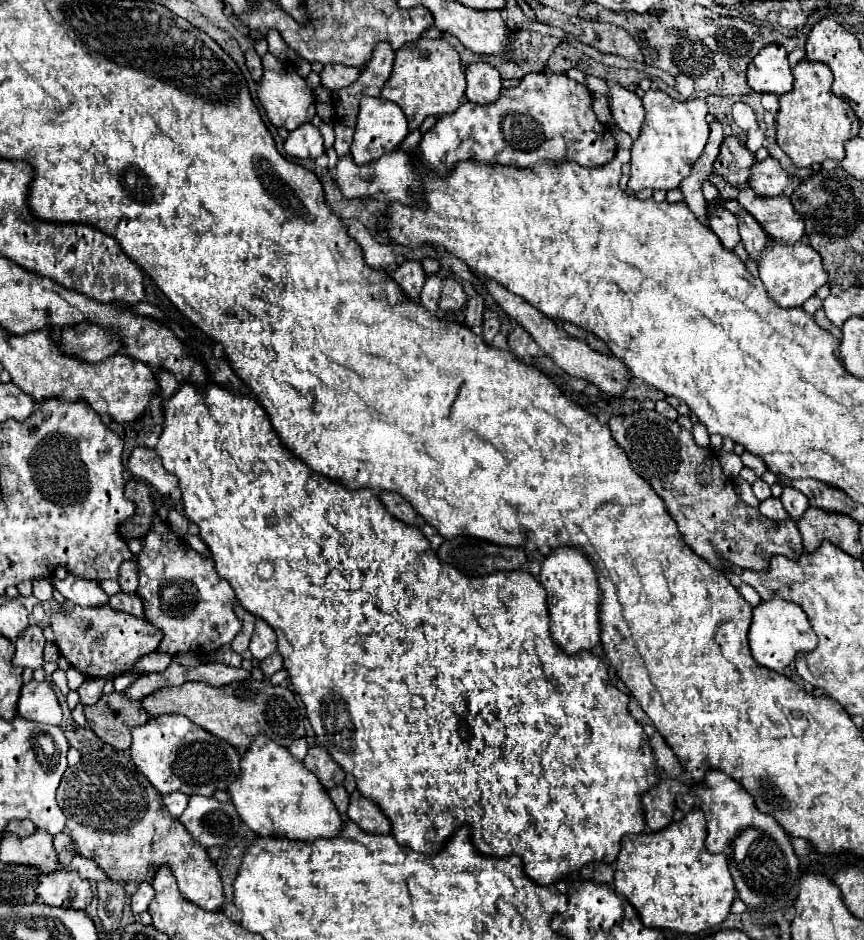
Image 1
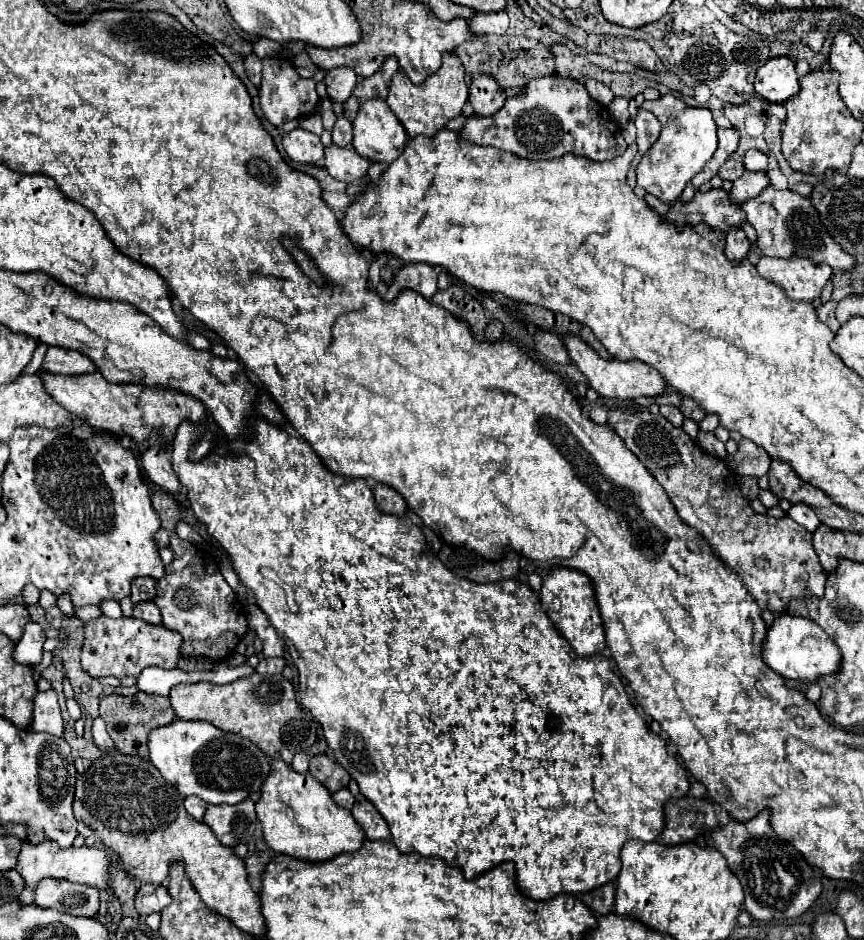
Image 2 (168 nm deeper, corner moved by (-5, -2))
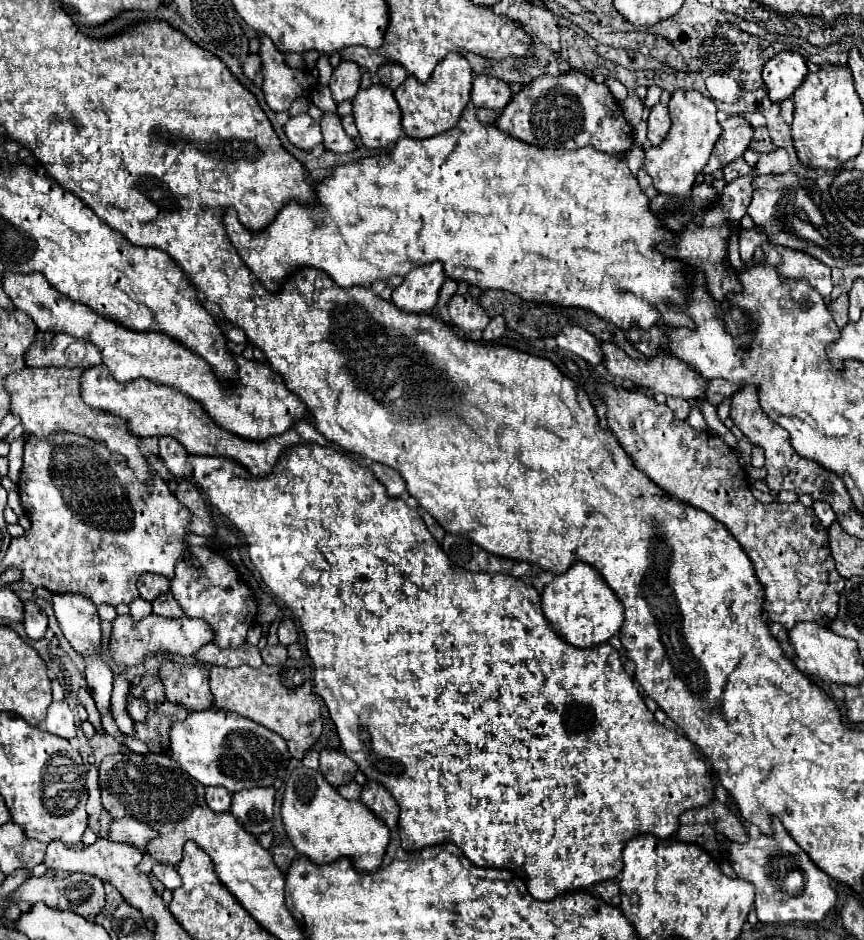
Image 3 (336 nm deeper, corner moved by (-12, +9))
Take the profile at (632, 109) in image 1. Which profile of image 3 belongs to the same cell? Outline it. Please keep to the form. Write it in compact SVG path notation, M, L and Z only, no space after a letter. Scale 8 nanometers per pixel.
M656 103L648 115L648 139L652 145L660 145L670 129L670 117L666 103Z

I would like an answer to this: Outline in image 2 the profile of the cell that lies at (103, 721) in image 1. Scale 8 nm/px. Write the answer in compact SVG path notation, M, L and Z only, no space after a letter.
M137 692L135 696L119 696L119 694L111 694L101 698L101 718L107 724L107 730L117 746L119 752L123 754L139 754L143 760L147 760L149 756L149 748L147 748L147 736L153 728L171 724L177 716L169 704L167 696L157 696L157 710L153 706L153 698L151 694L145 692Z

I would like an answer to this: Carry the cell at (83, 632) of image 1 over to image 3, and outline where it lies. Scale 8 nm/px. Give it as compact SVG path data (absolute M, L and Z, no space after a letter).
M118 615L112 621L112 633L110 633L110 657L114 659L114 663L118 663L120 667L138 667L144 663L144 659L154 653L164 653L164 655L182 655L182 657L190 657L194 655L202 645L212 641L212 631L208 629L208 623L200 621L200 619L188 619L188 617L180 617L180 619L164 619L158 615L148 615L140 621L136 621L130 615Z

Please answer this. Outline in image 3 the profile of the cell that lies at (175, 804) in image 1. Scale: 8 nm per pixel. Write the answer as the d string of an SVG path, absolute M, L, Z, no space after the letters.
M206 787L206 803L212 811L228 811L232 795L224 787Z

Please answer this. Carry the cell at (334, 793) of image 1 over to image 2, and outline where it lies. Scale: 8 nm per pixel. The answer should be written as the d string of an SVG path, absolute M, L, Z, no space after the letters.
M343 788L343 790L335 792L335 794L333 794L333 800L335 800L341 808L347 808L347 810L351 810L351 808L353 808L353 802L355 802L353 794L349 792L349 788Z

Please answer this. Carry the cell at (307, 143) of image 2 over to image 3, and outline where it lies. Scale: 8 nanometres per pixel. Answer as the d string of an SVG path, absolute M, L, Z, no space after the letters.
M308 113L290 117L290 121L284 125L284 133L292 145L304 151L312 151L316 145L322 145L324 141L320 125Z

